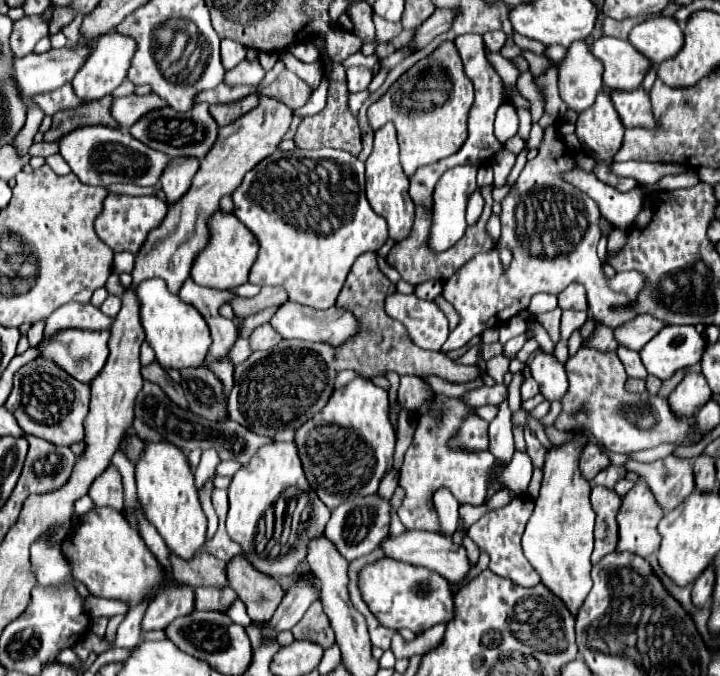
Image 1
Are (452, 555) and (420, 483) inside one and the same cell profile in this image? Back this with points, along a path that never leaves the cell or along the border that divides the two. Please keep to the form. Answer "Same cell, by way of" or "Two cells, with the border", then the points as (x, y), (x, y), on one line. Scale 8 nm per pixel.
Two cells, with the border (407, 530), (419, 529), (442, 534)

